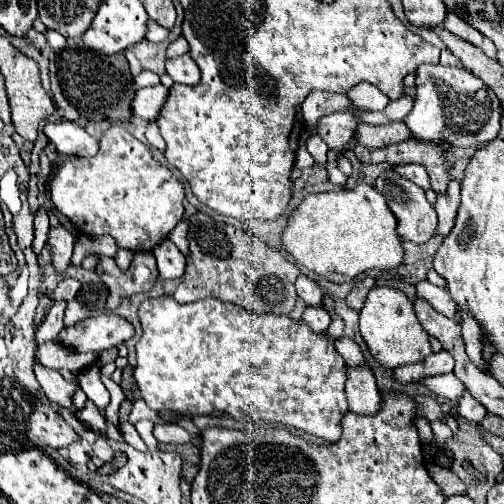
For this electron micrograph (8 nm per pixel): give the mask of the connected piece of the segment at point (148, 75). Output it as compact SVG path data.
M142 71L136 79L134 79L134 83L136 83L136 87L154 87L154 85L160 85L160 77L156 75L156 73L152 73L152 71Z

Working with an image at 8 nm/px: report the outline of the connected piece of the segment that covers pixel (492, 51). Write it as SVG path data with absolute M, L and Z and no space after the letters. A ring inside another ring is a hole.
M448 13L448 17L446 17L446 21L444 21L442 27L448 29L452 35L464 39L466 43L472 43L474 47L482 49L486 53L486 57L496 59L496 47L494 47L494 43L488 37L484 37L482 33L478 33L472 25L468 25L460 17L456 17L456 13Z

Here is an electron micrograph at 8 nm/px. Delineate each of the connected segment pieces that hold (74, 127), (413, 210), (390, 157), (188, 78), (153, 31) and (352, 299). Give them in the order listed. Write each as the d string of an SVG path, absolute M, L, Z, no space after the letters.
M56 121L46 123L44 133L48 141L54 145L58 153L64 155L78 155L78 157L92 157L98 151L98 141L92 139L78 123L74 121Z
M386 171L376 179L376 189L384 195L390 211L396 217L396 233L404 239L404 241L412 241L412 243L426 243L434 231L436 231L436 211L434 207L428 203L424 189L420 189L418 185L414 185L412 181L400 177L398 173Z
M408 139L396 145L386 145L380 149L368 149L364 145L354 147L354 155L362 163L420 163L426 167L430 175L430 185L438 195L446 193L446 187L450 183L450 163L446 157L446 149L440 149L436 143L426 143L426 141L416 141Z
M190 55L166 59L166 73L174 79L174 83L196 85L200 81L200 69Z
M148 21L146 27L148 27L148 31L146 31L146 39L152 41L152 43L160 43L160 41L164 41L164 39L168 37L168 29L160 27L160 25L154 23L154 21Z
M366 277L366 279L358 281L358 283L356 283L356 287L352 289L352 293L346 297L348 307L352 307L352 309L360 311L360 309L362 309L362 305L364 305L364 301L366 301L366 295L368 295L368 291L374 287L374 283L376 283L376 281L374 281L372 277Z

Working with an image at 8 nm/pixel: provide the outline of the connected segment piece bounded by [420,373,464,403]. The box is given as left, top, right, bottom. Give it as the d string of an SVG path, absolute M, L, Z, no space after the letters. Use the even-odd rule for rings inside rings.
M444 373L444 375L428 377L428 379L422 379L420 383L426 385L434 395L446 397L452 403L456 403L458 397L464 393L464 383L460 383L454 373Z

